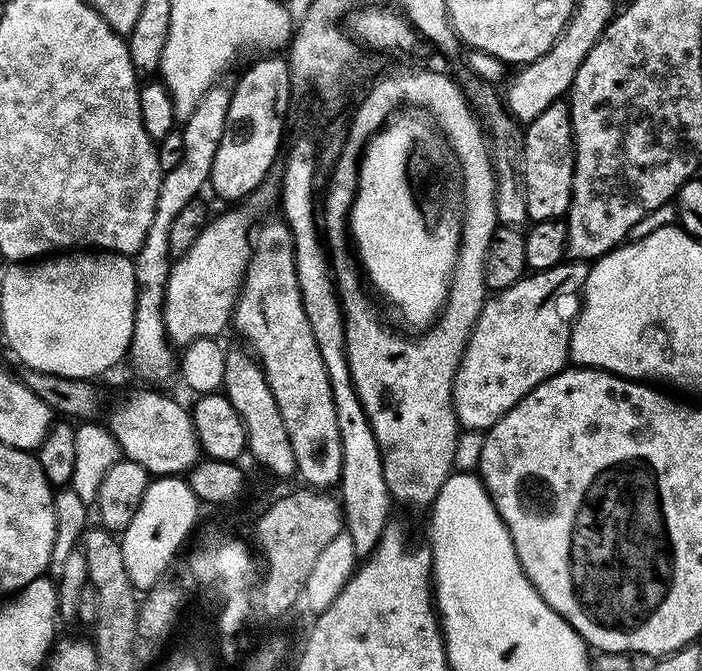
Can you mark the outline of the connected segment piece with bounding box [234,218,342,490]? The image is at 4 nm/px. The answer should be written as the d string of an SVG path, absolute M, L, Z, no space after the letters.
M276 218L261 228L259 225L255 233L252 256L248 259L244 283L240 289L240 296L236 299L234 328L248 339L247 347L263 368L266 382L278 402L278 410L282 414L290 446L294 450L299 479L304 479L303 483L313 489L324 490L329 487L327 484L335 485L340 479L342 470L342 442L338 438L338 418L334 418L332 387L326 374L326 366L322 362L322 354L318 354L318 342L314 342L314 334L310 330L310 322L302 306L302 294L294 262L292 232L283 219Z

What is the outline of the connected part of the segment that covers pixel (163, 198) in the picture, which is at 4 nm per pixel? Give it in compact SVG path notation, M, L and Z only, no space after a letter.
M217 82L213 88L206 91L194 108L194 112L183 121L182 124L182 162L174 166L174 170L163 173L158 186L158 206L154 210L154 222L150 222L150 230L146 234L146 242L136 251L132 268L132 276L136 279L136 305L132 308L132 341L128 344L128 356L132 359L132 368L145 380L148 386L164 386L172 375L178 372L178 356L174 351L166 334L166 322L164 321L164 288L168 285L168 275L174 263L174 257L170 254L170 222L174 217L194 199L201 195L203 188L209 187L214 166L214 154L218 154L218 142L222 142L222 134L226 130L226 110L230 110L230 98L232 88Z

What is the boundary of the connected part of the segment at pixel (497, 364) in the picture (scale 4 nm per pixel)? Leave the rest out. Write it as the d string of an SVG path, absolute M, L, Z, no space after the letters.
M565 262L550 270L532 272L523 280L514 282L514 286L489 295L484 301L484 309L466 342L462 362L452 383L456 423L461 429L484 432L492 428L494 422L501 420L519 400L526 398L534 386L569 367L570 334L580 312L588 269L589 265L584 262Z

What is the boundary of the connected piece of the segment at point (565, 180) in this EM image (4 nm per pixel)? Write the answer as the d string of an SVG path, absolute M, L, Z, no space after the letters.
M563 99L555 100L524 128L524 181L529 221L567 217L572 201L576 149L572 147L572 115Z

